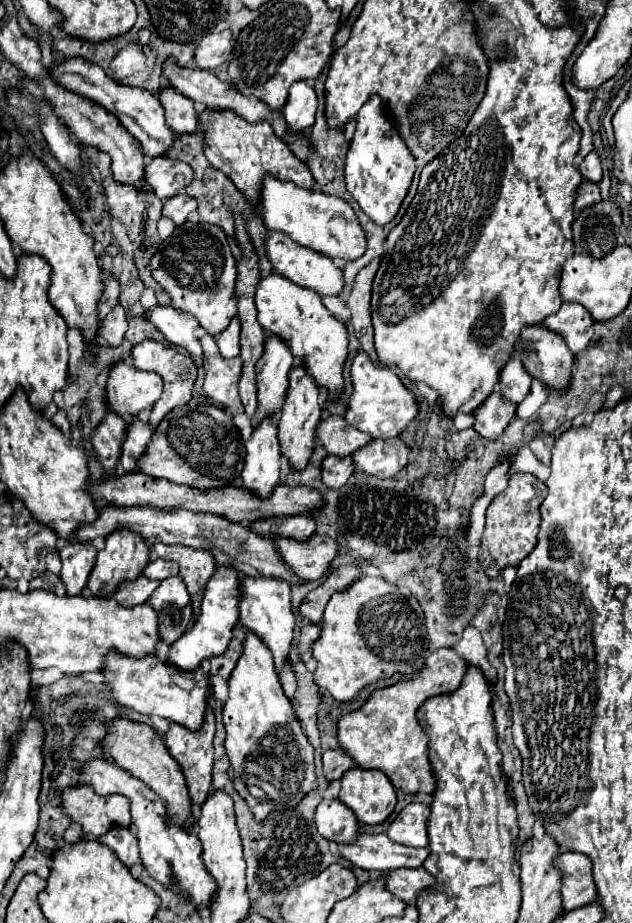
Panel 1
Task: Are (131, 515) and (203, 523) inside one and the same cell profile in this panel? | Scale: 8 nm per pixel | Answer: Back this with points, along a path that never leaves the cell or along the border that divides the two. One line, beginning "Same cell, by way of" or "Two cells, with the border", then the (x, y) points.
Same cell, by way of (166, 521)

